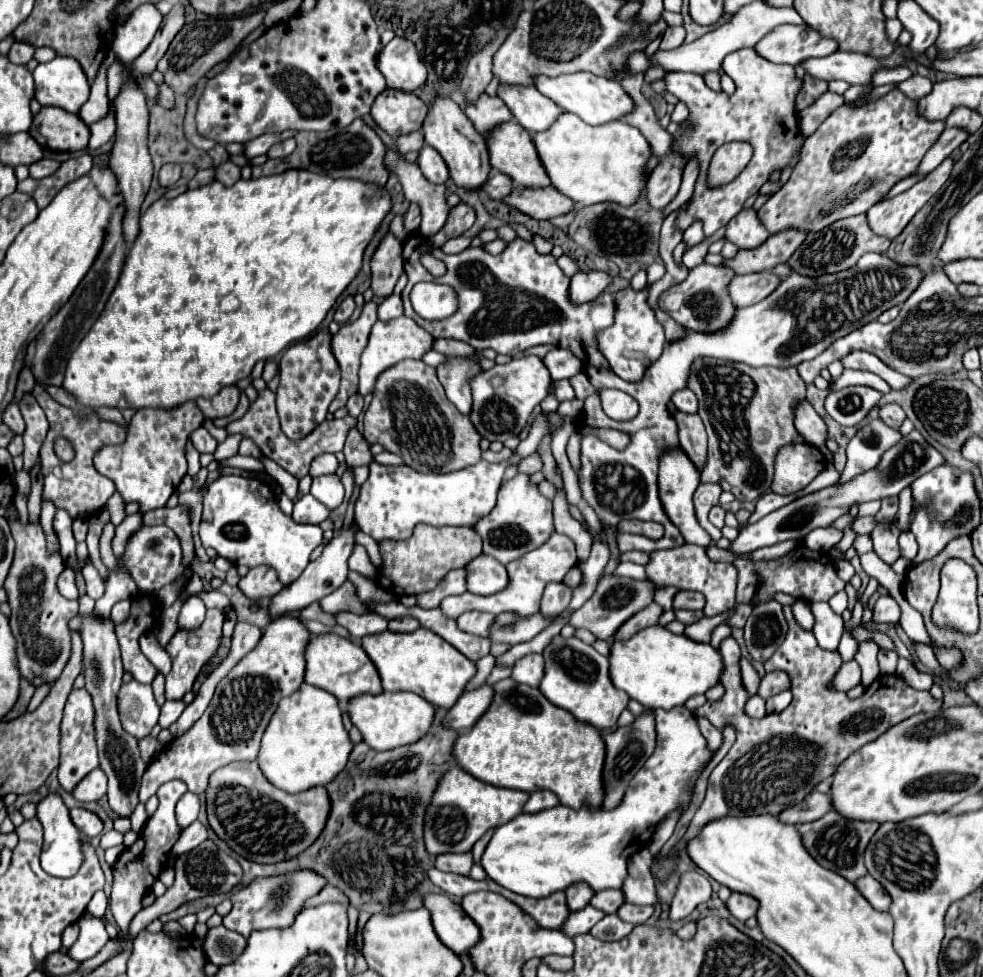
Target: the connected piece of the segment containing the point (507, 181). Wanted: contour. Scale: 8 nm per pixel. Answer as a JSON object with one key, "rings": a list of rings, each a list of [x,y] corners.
{"rings":[[[493,170],[491,178],[487,180],[487,184],[481,190],[487,192],[495,200],[503,200],[507,194],[511,194],[513,188],[515,188],[515,184],[511,182],[511,178],[507,178],[507,174]]]}

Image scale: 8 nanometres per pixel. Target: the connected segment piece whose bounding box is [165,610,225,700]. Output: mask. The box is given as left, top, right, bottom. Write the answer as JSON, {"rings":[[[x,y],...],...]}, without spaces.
{"rings":[[[207,610],[207,618],[199,630],[189,630],[189,632],[179,630],[171,638],[171,642],[167,644],[167,654],[173,660],[173,668],[167,674],[167,682],[165,682],[165,698],[167,700],[181,700],[193,688],[193,682],[195,682],[197,674],[201,672],[201,668],[217,654],[221,638],[223,638],[223,632],[221,632],[223,620],[225,620],[223,612]]]}

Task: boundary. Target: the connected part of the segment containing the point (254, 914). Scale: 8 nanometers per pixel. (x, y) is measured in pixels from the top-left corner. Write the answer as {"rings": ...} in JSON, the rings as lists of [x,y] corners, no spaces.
{"rings":[[[309,870],[291,872],[291,874],[275,876],[275,878],[255,878],[249,886],[245,886],[241,892],[235,892],[231,896],[233,908],[225,916],[225,928],[235,930],[247,938],[253,930],[291,926],[293,918],[301,912],[303,902],[307,898],[315,896],[325,884],[327,882],[321,876],[317,876],[315,872],[309,872]]]}

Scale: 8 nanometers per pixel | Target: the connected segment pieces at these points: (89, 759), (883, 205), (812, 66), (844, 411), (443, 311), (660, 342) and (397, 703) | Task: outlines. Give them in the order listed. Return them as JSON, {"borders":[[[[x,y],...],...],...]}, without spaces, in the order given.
{"borders":[[[[73,688],[61,722],[61,762],[59,762],[59,784],[65,792],[71,792],[83,776],[99,768],[99,756],[95,746],[95,728],[93,728],[95,708],[91,706],[91,696],[83,688]]],[[[943,160],[933,172],[929,172],[921,182],[917,182],[907,192],[875,204],[867,212],[869,228],[875,234],[885,236],[889,240],[897,238],[905,230],[907,222],[911,222],[911,218],[927,204],[927,200],[945,184],[945,180],[949,178],[951,166],[953,166],[953,160]]],[[[899,46],[889,58],[883,60],[869,58],[865,54],[835,52],[827,58],[809,58],[807,62],[801,62],[801,66],[809,76],[819,80],[845,80],[849,84],[867,84],[871,80],[871,74],[879,66],[901,66],[905,60],[909,60],[907,46]]],[[[847,386],[829,392],[825,400],[827,414],[841,426],[857,426],[873,406],[877,406],[881,392],[867,386]]],[[[421,282],[421,284],[415,284],[411,290],[411,304],[421,318],[443,320],[455,314],[451,306],[457,306],[457,294],[455,290],[451,290],[451,286]]],[[[625,288],[615,294],[617,298],[617,312],[615,312],[615,326],[599,332],[599,350],[609,360],[613,372],[629,382],[637,382],[645,374],[647,366],[659,358],[665,346],[664,329],[655,320],[653,310],[647,304],[647,288],[641,292],[633,292]]],[[[383,692],[379,696],[359,696],[347,706],[353,726],[359,728],[363,740],[375,750],[393,750],[395,746],[409,746],[427,734],[435,722],[435,708],[411,692]]]]}

